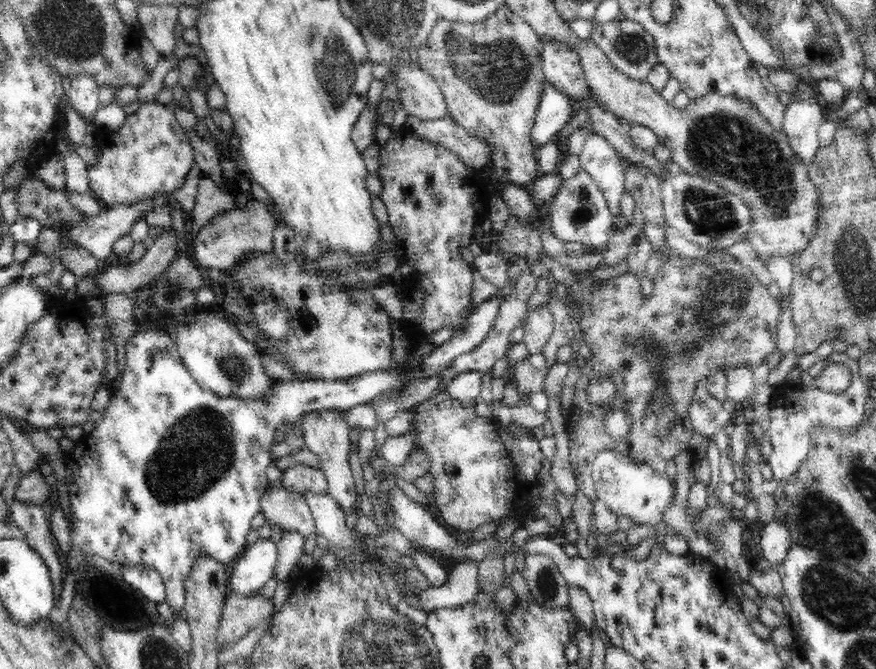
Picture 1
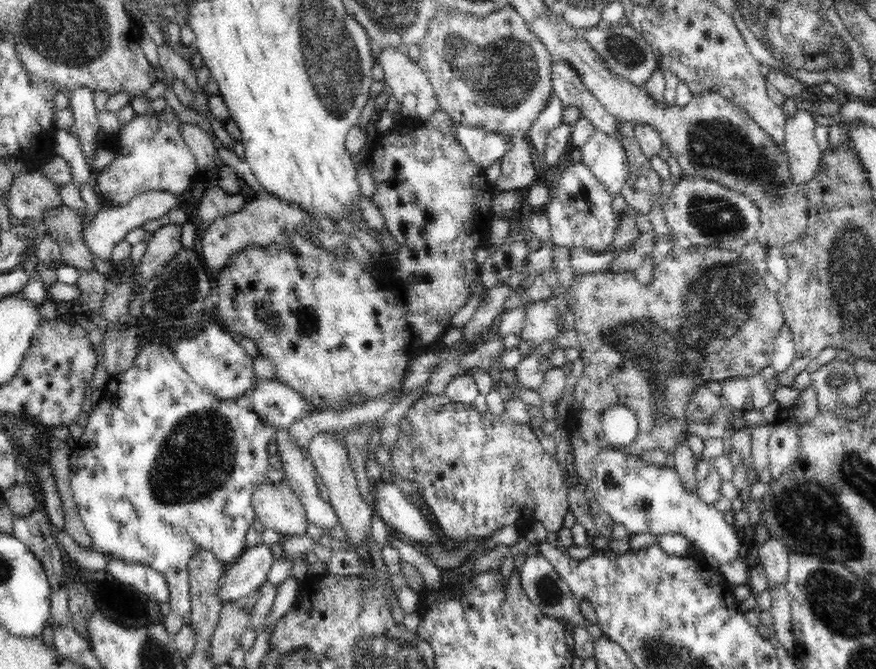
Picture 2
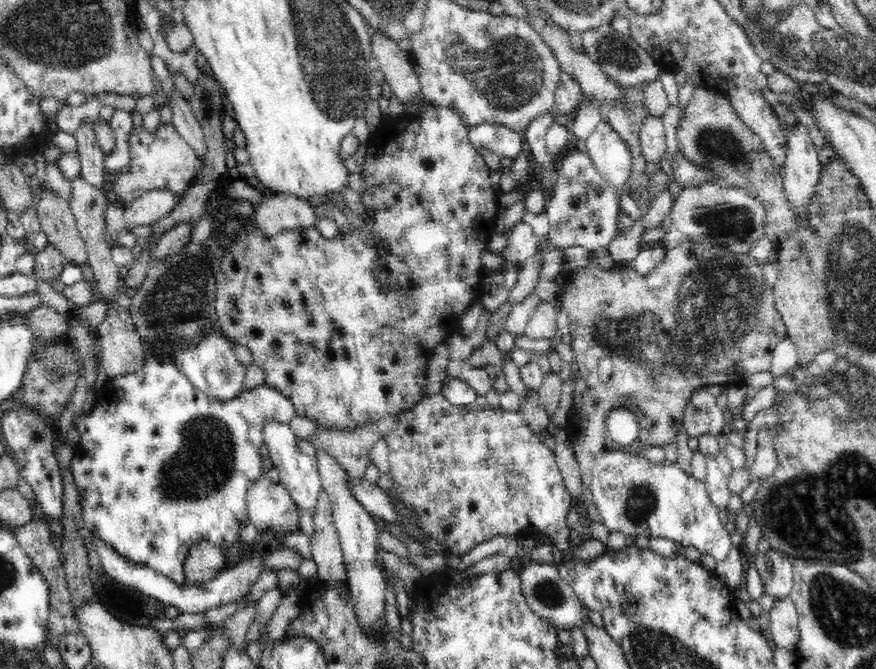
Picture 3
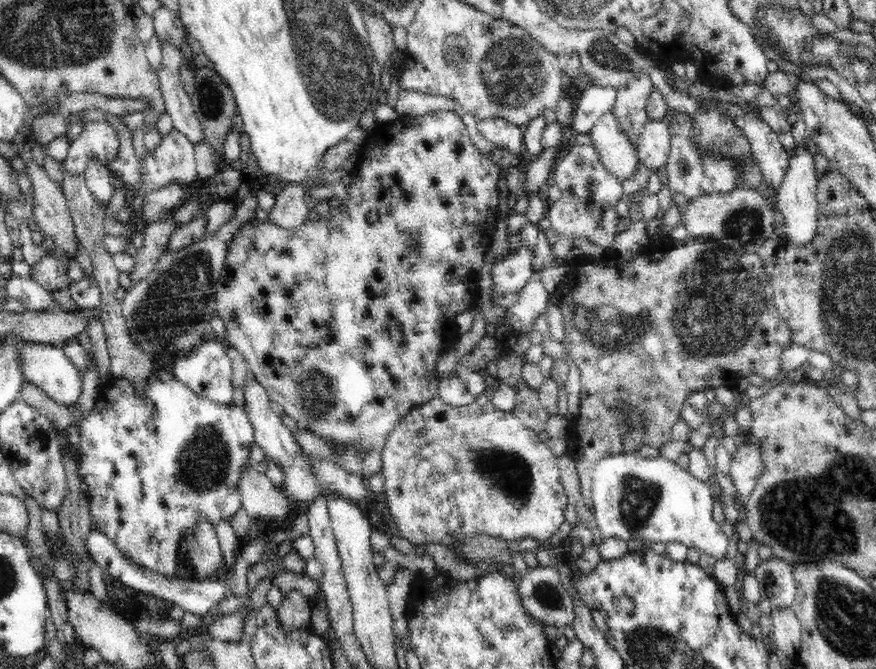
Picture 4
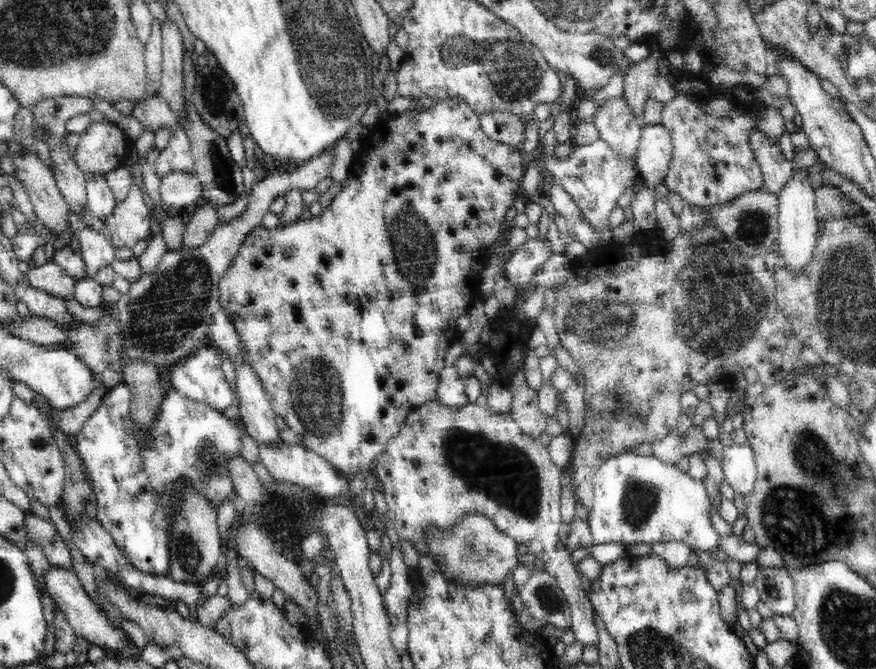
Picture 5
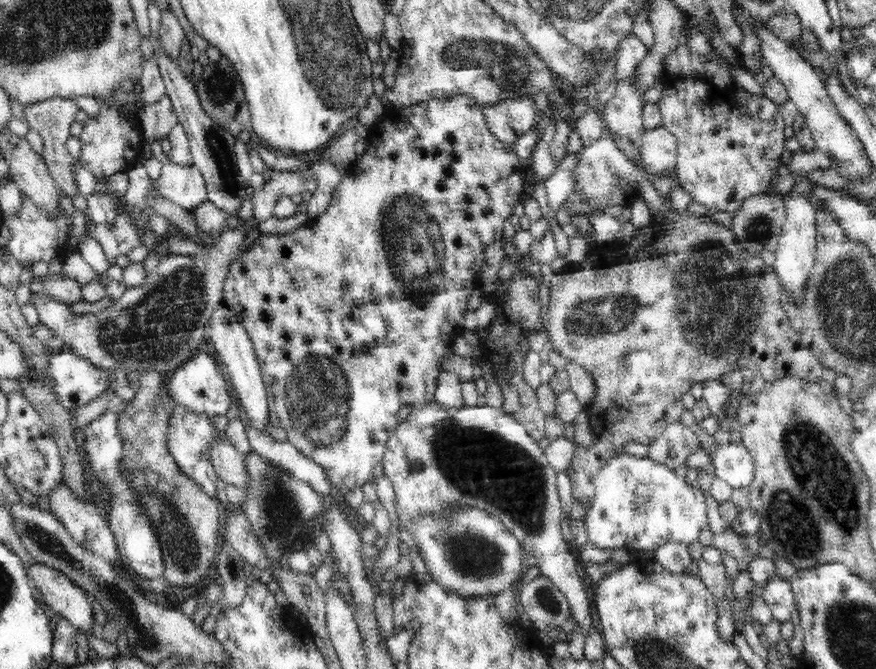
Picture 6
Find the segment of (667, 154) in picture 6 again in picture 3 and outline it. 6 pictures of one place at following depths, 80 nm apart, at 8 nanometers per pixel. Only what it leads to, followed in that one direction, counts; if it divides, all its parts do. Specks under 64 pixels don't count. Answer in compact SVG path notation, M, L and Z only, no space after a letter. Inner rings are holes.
M650 114L641 122L639 141L646 162L661 160L666 152L665 129L661 117Z

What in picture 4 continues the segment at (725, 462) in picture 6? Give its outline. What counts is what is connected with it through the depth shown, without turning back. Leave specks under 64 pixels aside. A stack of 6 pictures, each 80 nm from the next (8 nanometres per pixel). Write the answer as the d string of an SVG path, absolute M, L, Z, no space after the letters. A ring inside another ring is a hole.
M741 444L731 458L729 475L739 496L750 496L762 472L761 446Z

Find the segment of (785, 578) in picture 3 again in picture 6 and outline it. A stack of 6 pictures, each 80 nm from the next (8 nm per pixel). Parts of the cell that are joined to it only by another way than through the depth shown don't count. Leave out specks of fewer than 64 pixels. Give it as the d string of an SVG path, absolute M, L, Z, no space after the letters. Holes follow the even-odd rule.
M772 575L765 585L756 588L757 596L761 596L762 600L768 605L772 612L773 618L779 623L790 621L792 611L795 607L795 596L790 582L782 579L779 575Z

